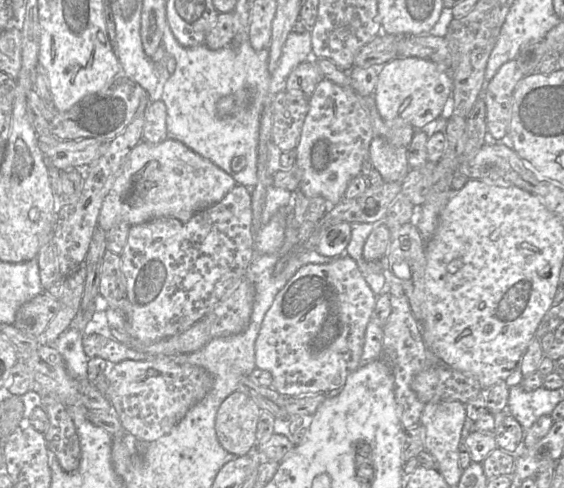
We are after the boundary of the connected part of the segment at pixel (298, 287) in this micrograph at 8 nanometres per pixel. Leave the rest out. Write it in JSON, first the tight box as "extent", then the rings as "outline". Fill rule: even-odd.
{"extent":[255,254,377,397],"outline":[[[347,254],[335,258],[329,263],[307,263],[288,280],[278,292],[272,305],[265,314],[258,337],[255,342],[255,365],[258,369],[266,370],[272,375],[272,388],[285,397],[299,397],[304,395],[324,394],[329,397],[338,392],[345,384],[347,377],[360,366],[363,351],[365,331],[375,308],[377,296],[366,282],[356,261]]]}

